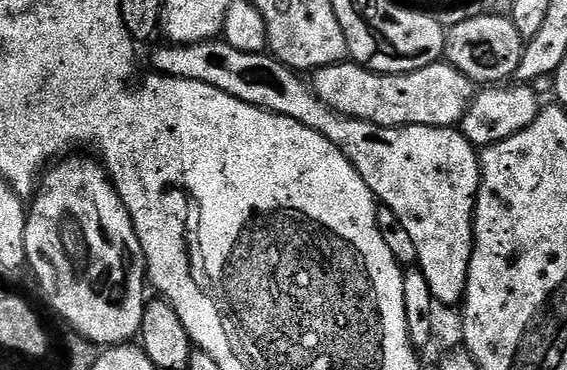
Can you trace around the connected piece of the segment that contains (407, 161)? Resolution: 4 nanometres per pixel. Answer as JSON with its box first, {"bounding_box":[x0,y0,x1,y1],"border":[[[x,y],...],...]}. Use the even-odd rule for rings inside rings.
{"bounding_box":[153,38,481,305],"border":[[[221,38],[204,40],[198,44],[165,42],[162,45],[162,48],[153,52],[153,64],[157,67],[154,69],[160,75],[173,76],[176,80],[207,82],[207,86],[215,86],[215,90],[231,94],[231,98],[239,98],[251,106],[295,118],[295,122],[311,126],[311,130],[323,134],[323,138],[339,146],[339,150],[343,150],[355,170],[359,170],[359,178],[367,182],[374,197],[384,207],[395,210],[399,222],[403,222],[407,234],[411,234],[417,251],[416,267],[426,276],[434,301],[438,305],[462,303],[473,253],[473,208],[477,204],[477,188],[481,185],[481,162],[478,149],[474,148],[473,143],[460,130],[456,127],[435,130],[431,126],[418,124],[384,128],[366,120],[344,116],[317,97],[312,83],[306,77],[304,80],[300,71],[287,67],[272,54],[243,54],[243,50],[235,50],[235,46],[226,44]]]}

